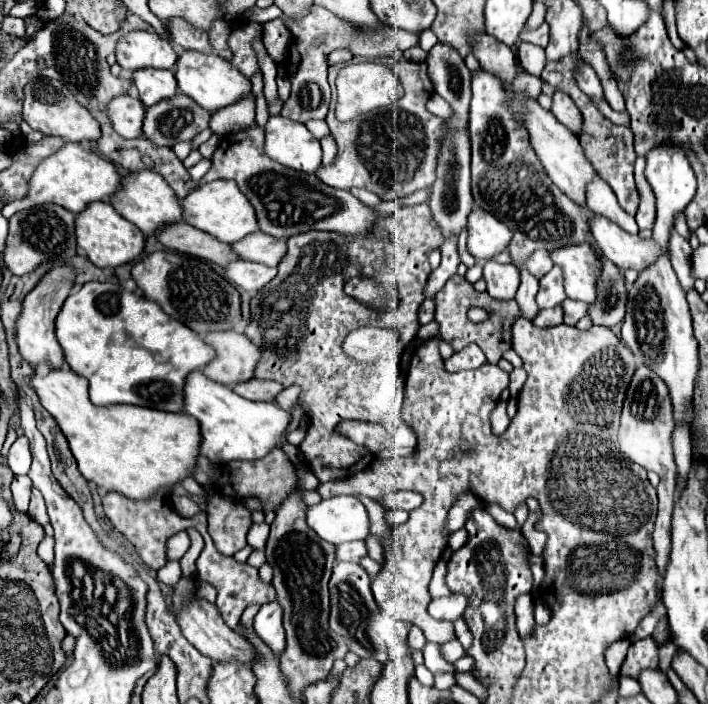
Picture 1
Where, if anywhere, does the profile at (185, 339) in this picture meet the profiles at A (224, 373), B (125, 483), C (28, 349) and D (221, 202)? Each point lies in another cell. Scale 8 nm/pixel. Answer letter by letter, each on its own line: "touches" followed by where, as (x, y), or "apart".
A: touches (211, 347)
B: touches (115, 403)
C: touches (54, 327)
D: apart

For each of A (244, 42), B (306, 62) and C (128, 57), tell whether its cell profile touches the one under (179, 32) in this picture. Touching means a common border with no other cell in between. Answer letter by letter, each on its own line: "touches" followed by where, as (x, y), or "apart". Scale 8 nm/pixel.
A: apart
B: apart
C: touches (174, 45)

